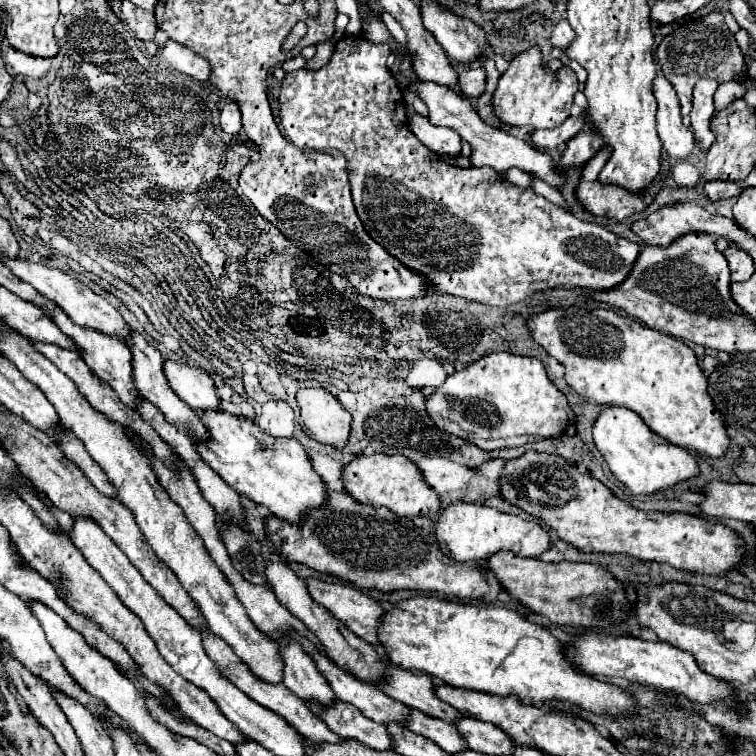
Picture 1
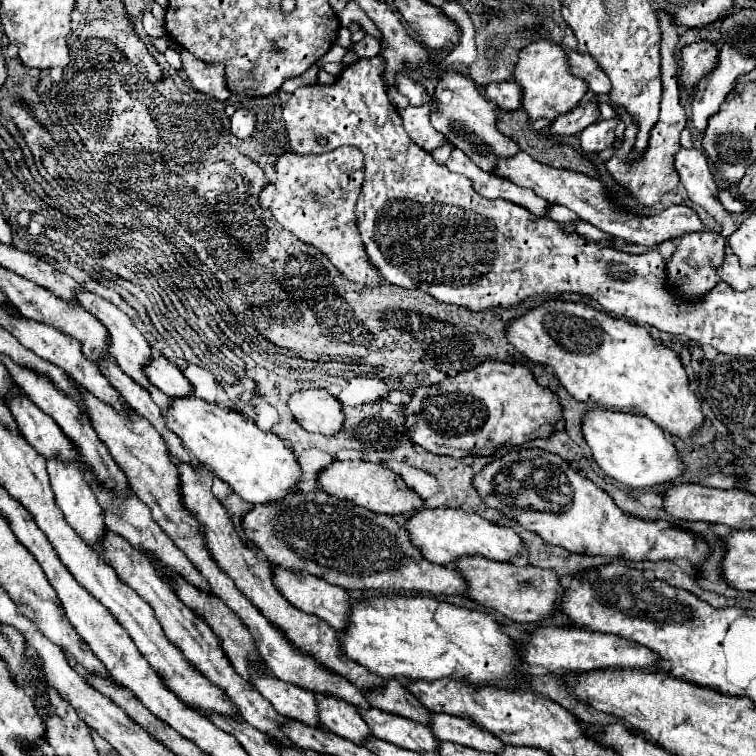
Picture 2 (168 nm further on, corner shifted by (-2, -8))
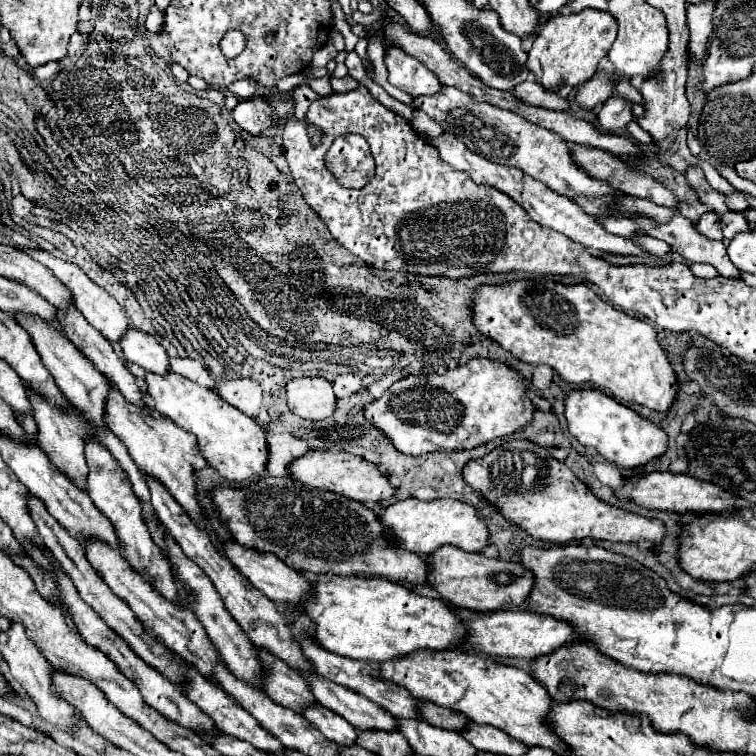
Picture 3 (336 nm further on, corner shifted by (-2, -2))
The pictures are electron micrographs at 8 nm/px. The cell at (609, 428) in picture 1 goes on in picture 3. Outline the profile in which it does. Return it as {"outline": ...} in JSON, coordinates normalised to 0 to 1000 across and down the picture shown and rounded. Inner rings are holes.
{"outline":[[[757,515],[746,525],[746,549],[751,557],[754,575],[775,591],[786,591],[802,610],[825,615],[825,618],[847,618],[873,604],[881,597],[884,578],[881,573],[862,557],[849,554],[833,538],[812,530],[791,515]]]}

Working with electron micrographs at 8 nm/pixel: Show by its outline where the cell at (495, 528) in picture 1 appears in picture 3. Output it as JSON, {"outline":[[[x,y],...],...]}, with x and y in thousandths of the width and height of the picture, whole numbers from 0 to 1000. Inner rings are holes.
{"outline":[[[534,660],[524,663],[513,671],[505,671],[500,679],[503,692],[524,710],[532,726],[540,726],[550,734],[566,737],[582,721],[601,721],[614,729],[632,731],[646,721],[643,694],[630,684],[627,671],[616,668],[603,660],[574,660],[574,663],[553,663],[553,660]]]}

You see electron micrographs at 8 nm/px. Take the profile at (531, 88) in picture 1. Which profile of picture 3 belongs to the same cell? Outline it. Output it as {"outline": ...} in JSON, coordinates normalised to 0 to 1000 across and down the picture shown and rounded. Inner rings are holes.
{"outline":[[[772,12],[757,20],[741,20],[722,28],[722,33],[712,41],[706,60],[698,70],[698,86],[709,107],[722,112],[722,118],[738,118],[743,110],[767,112],[778,107],[788,94],[791,83],[807,67],[815,52],[817,30],[815,25],[791,12]]]}

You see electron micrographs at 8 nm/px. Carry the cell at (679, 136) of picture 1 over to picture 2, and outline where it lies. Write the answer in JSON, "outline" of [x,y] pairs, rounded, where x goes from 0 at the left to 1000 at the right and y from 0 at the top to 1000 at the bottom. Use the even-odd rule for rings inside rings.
{"outline":[[[899,194],[894,202],[894,226],[899,231],[899,242],[910,253],[913,266],[931,274],[955,298],[955,311],[966,313],[974,306],[974,295],[966,290],[952,266],[947,266],[950,247],[937,224],[934,205],[921,194]]]}

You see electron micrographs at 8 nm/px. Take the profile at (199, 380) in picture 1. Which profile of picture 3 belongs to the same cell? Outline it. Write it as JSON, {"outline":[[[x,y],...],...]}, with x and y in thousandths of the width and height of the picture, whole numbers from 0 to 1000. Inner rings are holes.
{"outline":[[[169,435],[159,446],[159,462],[167,478],[183,480],[188,488],[198,493],[222,493],[222,470],[217,459],[193,438],[185,435]]]}

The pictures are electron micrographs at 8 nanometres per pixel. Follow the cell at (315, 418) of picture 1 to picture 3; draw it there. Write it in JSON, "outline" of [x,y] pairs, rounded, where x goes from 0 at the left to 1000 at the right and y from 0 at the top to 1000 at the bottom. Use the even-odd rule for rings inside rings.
{"outline":[[[397,499],[386,501],[378,509],[381,517],[381,538],[413,557],[423,557],[437,552],[444,541],[444,522],[439,517],[439,507],[423,499]]]}

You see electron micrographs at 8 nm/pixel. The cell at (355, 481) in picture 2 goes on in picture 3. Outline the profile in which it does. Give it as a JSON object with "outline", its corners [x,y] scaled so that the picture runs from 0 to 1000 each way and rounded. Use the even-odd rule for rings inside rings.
{"outline":[[[413,597],[405,599],[394,607],[389,607],[381,615],[381,623],[386,628],[386,634],[397,634],[399,639],[418,644],[418,647],[431,647],[455,657],[466,657],[468,663],[479,663],[479,665],[500,665],[500,663],[513,663],[521,657],[521,644],[513,639],[511,628],[505,628],[500,623],[497,615],[484,612],[479,604],[463,602],[458,597]]]}

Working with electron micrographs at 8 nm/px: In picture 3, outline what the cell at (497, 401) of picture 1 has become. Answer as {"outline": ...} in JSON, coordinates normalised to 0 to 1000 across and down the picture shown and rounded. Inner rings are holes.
{"outline":[[[624,475],[616,483],[593,488],[587,496],[540,496],[516,509],[503,528],[481,536],[481,552],[503,567],[516,586],[537,602],[561,602],[569,597],[608,597],[640,589],[656,578],[675,575],[704,557],[706,536],[696,525],[690,496],[672,483],[651,475]]]}

